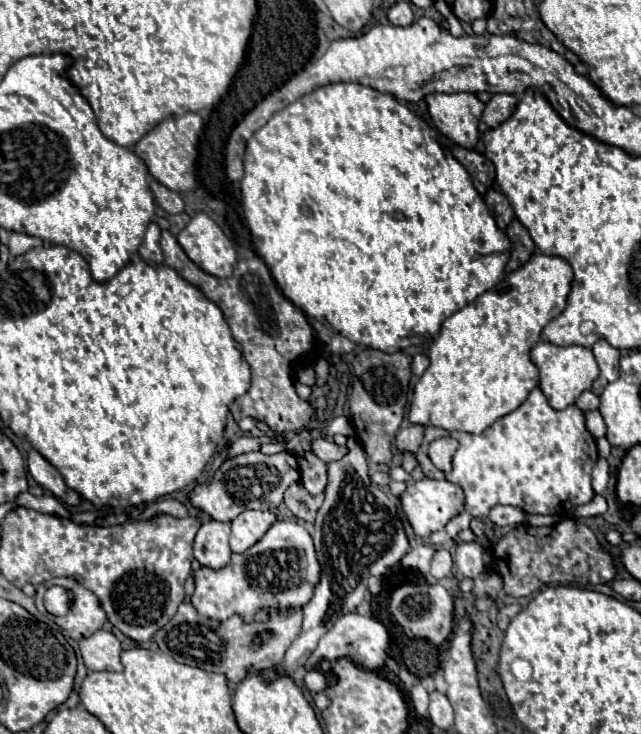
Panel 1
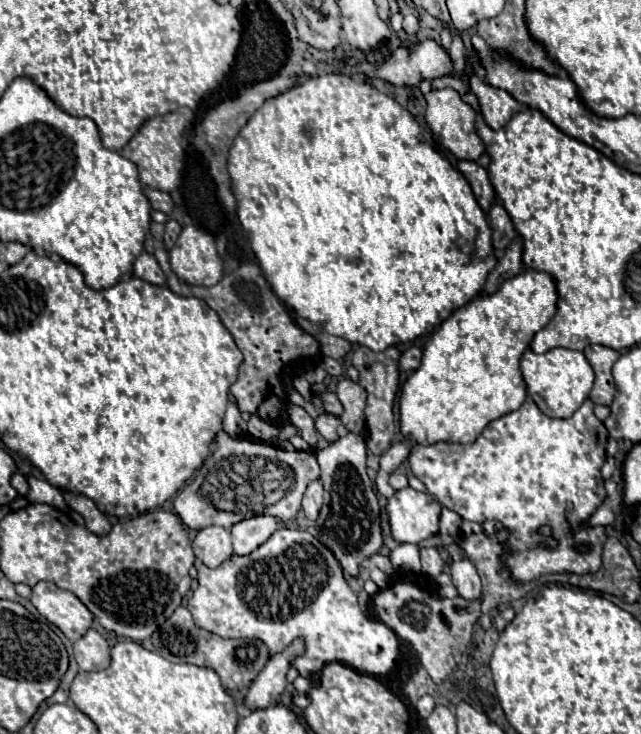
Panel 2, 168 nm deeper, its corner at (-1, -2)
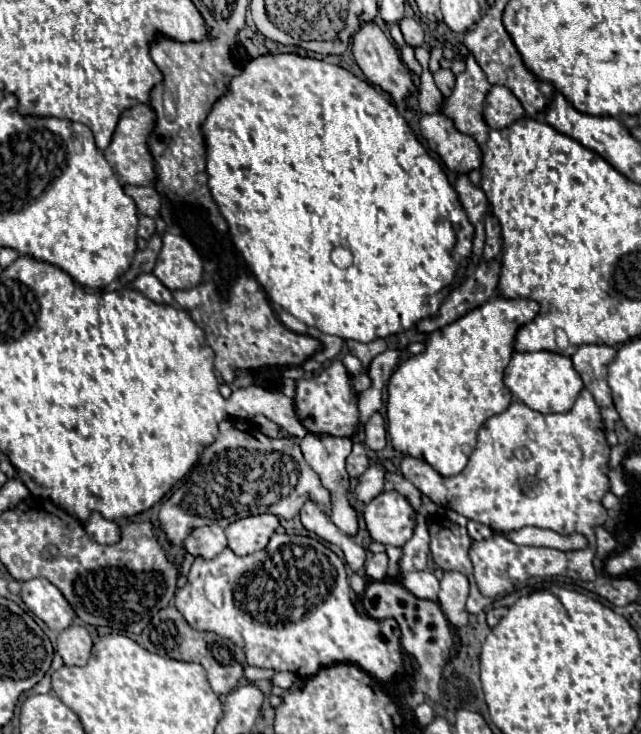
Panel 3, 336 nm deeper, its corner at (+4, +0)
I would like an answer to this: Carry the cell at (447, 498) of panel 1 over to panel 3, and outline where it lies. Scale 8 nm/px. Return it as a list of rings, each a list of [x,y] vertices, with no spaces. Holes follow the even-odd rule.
[[[383,491],[363,513],[373,541],[403,547],[415,529],[415,509],[399,491]]]

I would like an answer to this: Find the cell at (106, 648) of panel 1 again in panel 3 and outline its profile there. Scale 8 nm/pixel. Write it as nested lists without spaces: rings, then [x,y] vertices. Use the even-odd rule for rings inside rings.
[[[73,625],[67,627],[57,641],[57,651],[61,653],[65,665],[87,665],[89,655],[91,655],[91,635],[85,627],[81,625]]]

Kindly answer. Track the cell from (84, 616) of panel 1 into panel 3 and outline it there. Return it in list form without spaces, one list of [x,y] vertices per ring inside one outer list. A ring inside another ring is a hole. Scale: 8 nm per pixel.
[[[43,577],[25,581],[21,589],[21,599],[53,631],[61,633],[63,629],[73,625],[75,611],[51,581]]]

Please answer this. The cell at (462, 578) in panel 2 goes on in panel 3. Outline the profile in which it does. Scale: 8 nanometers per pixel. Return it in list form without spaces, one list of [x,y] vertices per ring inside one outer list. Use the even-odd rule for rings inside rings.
[[[447,571],[441,579],[439,605],[453,627],[467,625],[469,613],[465,611],[465,601],[469,597],[469,581],[459,571]]]

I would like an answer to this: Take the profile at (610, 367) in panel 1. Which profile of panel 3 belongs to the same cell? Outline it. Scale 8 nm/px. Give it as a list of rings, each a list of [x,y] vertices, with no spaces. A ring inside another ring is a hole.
[[[581,345],[577,347],[573,367],[579,371],[585,389],[593,395],[599,407],[611,405],[611,389],[607,385],[607,365],[615,357],[615,349],[609,345]]]

